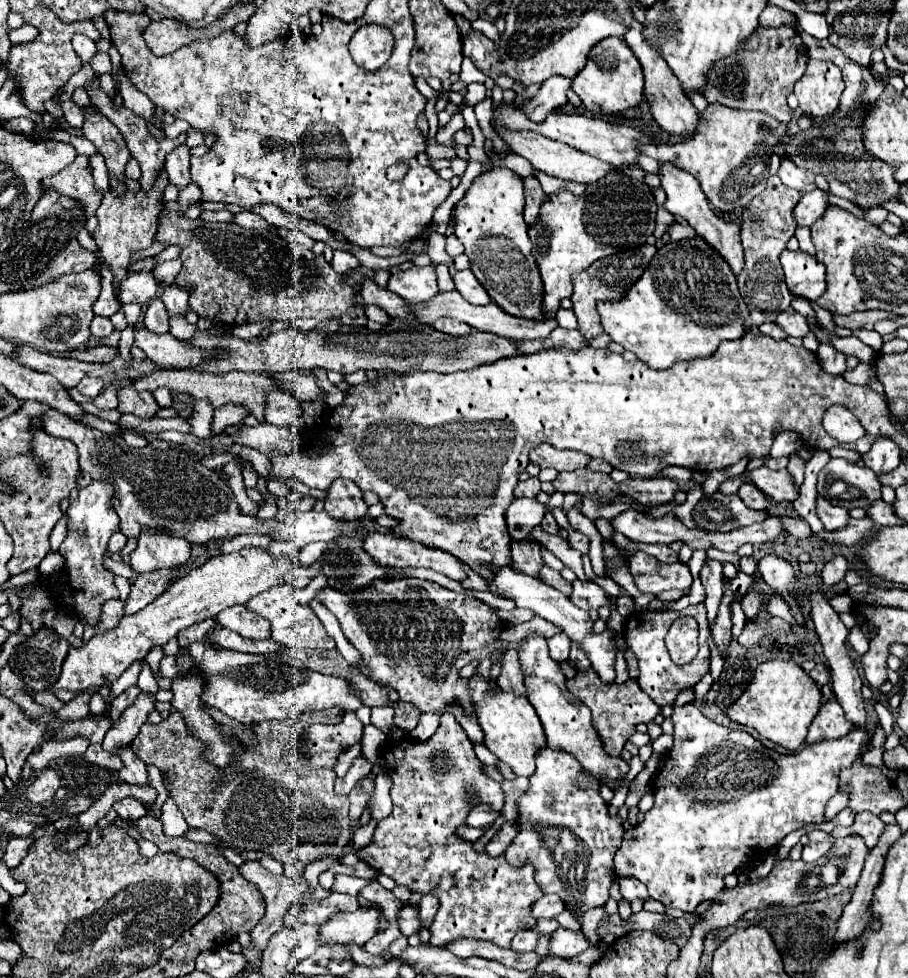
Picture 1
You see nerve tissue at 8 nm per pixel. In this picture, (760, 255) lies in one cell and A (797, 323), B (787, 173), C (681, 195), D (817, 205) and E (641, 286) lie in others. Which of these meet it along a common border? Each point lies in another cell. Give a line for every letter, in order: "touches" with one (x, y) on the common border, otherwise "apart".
A: touches (779, 313)
B: touches (787, 185)
C: touches (742, 248)
D: touches (793, 211)
E: touches (744, 302)

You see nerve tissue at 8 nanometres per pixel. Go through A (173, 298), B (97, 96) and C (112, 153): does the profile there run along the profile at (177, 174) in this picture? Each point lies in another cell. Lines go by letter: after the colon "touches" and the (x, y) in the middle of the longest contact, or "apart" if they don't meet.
A: apart
B: touches (168, 153)
C: apart

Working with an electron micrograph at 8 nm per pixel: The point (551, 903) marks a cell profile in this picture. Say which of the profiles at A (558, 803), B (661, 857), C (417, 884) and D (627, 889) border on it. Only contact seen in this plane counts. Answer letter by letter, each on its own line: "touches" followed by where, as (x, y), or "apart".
A: touches (558, 896)
B: apart
C: touches (530, 909)
D: apart

